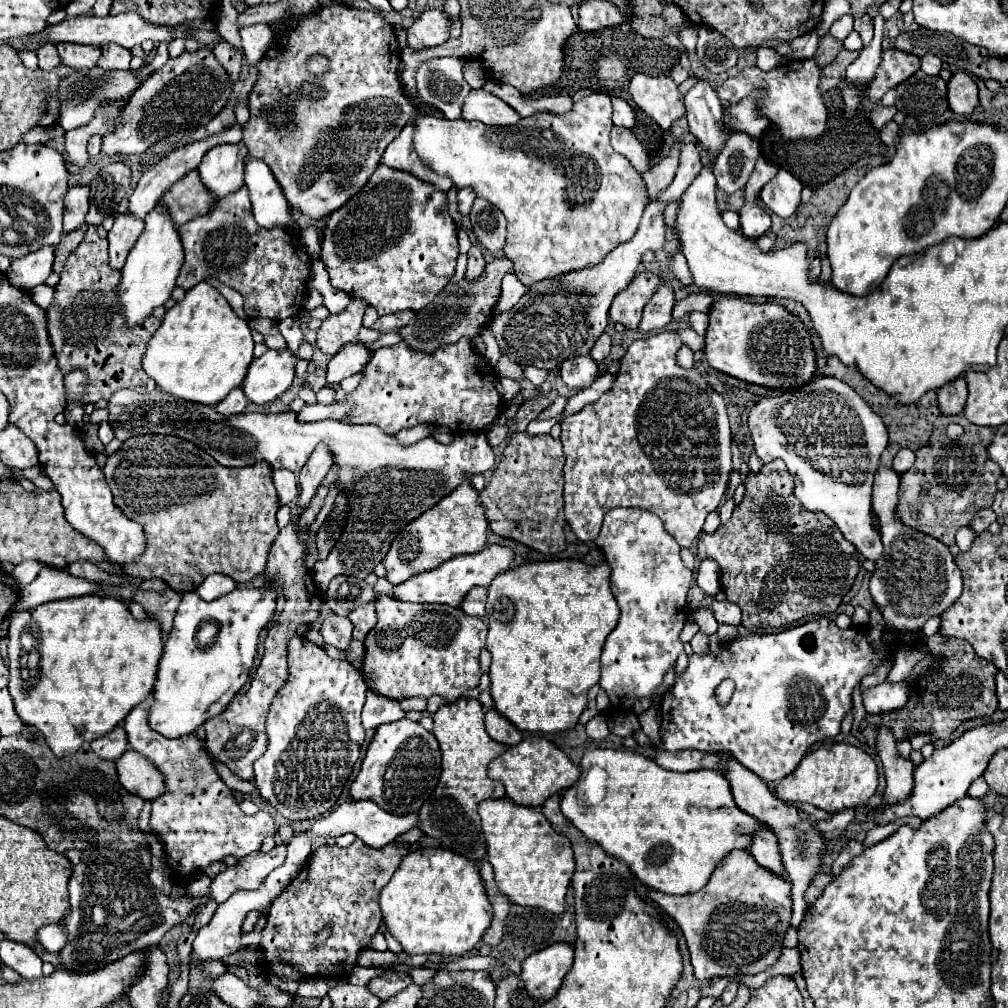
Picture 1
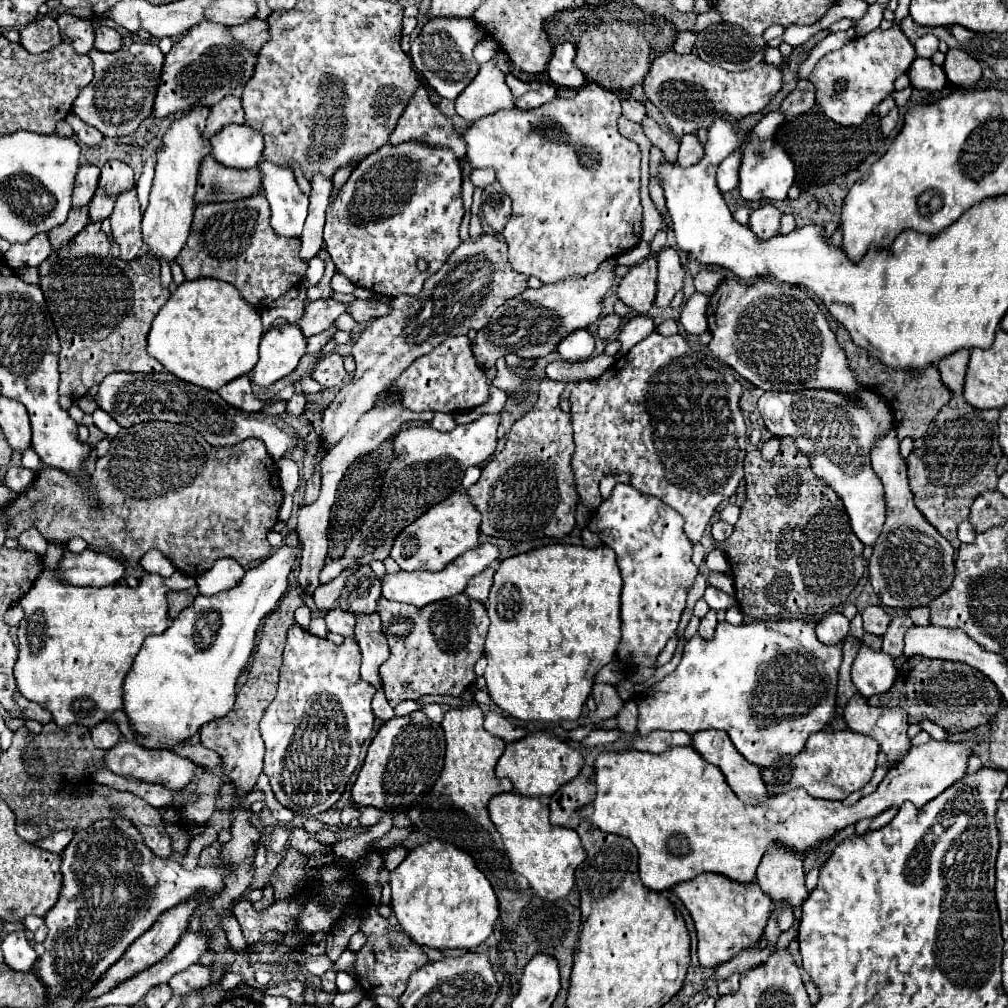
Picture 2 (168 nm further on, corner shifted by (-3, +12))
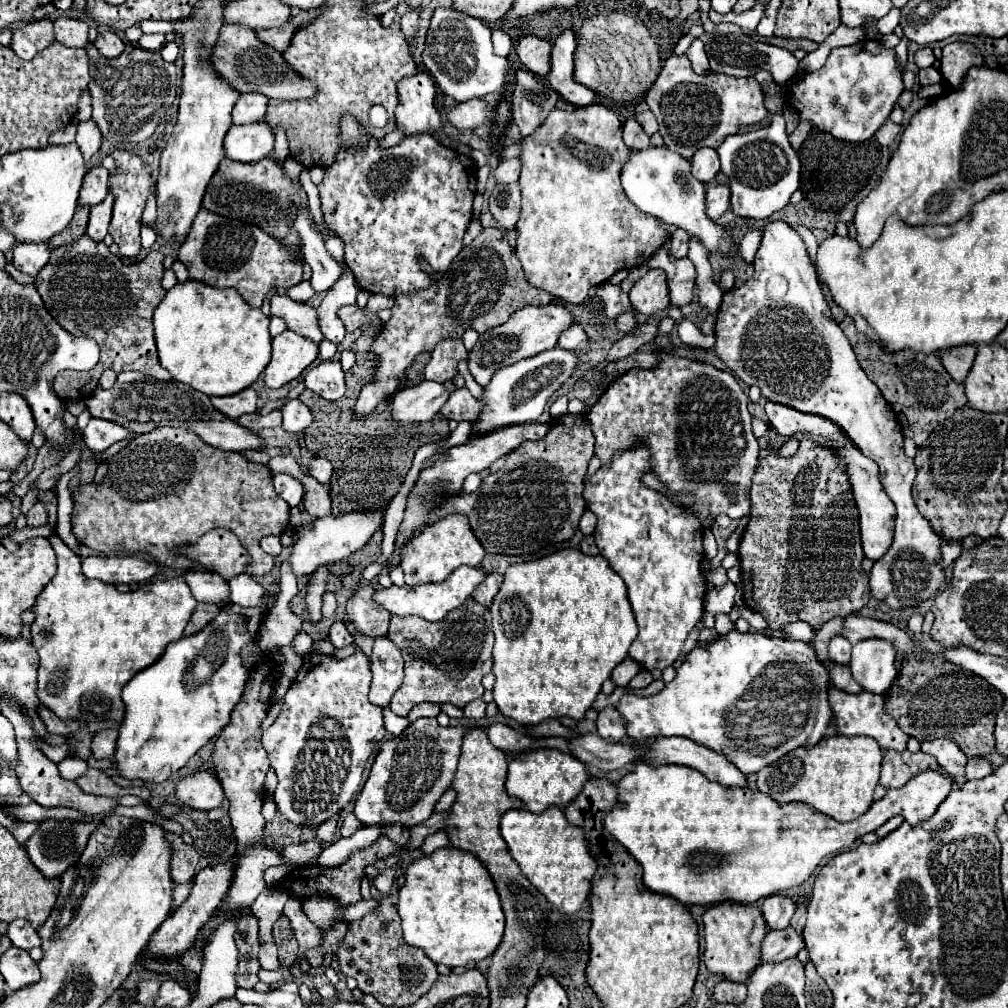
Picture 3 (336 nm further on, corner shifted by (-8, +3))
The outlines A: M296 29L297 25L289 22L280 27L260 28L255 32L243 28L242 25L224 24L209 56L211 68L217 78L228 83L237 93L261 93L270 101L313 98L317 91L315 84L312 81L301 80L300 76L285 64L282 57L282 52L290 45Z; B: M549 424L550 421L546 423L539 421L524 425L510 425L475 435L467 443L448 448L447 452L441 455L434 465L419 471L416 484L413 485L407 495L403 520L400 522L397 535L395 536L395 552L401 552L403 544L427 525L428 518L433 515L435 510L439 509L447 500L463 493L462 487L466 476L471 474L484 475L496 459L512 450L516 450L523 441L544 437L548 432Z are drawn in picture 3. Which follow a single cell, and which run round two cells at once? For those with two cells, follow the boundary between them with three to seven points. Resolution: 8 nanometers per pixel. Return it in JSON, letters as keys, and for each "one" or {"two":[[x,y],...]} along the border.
{"A":{"two":[[255,32],[265,44],[281,52]]},"B":"one"}

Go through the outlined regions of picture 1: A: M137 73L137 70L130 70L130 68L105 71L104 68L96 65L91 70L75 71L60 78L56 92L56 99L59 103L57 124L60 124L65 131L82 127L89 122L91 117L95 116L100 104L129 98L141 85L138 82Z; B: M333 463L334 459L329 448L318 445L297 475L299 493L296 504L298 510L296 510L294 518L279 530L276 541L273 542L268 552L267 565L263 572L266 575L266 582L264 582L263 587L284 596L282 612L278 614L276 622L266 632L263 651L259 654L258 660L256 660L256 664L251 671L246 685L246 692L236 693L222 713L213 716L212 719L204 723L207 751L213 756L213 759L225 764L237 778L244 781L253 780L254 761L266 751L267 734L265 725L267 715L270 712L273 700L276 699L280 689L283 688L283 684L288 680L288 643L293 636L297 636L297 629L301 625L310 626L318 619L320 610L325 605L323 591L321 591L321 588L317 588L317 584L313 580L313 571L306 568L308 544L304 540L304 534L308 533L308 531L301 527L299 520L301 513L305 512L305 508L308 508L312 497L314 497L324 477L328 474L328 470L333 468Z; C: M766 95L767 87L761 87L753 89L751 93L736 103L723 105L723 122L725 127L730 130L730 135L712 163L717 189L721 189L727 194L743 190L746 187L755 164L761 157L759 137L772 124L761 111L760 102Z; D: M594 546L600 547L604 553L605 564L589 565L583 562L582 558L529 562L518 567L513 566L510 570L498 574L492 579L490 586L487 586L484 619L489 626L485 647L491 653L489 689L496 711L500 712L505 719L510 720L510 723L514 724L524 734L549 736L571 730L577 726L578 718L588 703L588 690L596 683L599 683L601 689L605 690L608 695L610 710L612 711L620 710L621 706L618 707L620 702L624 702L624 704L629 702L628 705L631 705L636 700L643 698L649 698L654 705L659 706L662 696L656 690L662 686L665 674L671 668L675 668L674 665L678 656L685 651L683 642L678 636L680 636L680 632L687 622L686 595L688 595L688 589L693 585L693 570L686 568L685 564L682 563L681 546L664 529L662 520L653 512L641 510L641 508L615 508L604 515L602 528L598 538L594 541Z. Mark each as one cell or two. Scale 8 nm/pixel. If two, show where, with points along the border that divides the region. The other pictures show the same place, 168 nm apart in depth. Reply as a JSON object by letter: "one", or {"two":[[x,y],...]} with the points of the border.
{"A":"one","B":"one","C":{"two":[[730,132],[733,130],[743,130],[758,139]]},"D":{"two":[[606,562],[610,568],[609,584],[618,607],[618,619],[600,652],[599,682]]}}

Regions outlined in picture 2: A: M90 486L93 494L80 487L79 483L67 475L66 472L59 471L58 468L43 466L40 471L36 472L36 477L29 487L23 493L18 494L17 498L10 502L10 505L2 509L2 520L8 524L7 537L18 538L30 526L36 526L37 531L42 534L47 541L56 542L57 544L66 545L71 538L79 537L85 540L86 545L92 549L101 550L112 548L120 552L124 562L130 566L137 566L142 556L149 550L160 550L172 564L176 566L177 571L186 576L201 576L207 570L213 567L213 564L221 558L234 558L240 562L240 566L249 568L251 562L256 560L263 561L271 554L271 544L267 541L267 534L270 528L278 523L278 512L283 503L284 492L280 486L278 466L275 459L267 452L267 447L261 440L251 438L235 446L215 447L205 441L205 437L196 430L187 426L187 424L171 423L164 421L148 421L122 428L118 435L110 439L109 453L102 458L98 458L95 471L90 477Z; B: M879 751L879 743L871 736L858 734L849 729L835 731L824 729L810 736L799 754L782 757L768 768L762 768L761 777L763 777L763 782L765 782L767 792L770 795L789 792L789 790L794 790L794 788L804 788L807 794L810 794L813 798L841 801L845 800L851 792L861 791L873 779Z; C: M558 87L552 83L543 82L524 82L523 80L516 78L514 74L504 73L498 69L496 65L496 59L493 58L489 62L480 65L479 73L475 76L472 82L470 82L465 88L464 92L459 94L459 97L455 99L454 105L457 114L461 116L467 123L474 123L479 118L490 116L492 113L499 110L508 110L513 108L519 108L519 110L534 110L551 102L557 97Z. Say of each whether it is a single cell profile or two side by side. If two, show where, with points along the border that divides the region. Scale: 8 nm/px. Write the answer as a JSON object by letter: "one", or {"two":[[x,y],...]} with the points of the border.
{"A":"one","B":"one","C":{"two":[[506,76],[505,83],[511,92],[514,107]]}}

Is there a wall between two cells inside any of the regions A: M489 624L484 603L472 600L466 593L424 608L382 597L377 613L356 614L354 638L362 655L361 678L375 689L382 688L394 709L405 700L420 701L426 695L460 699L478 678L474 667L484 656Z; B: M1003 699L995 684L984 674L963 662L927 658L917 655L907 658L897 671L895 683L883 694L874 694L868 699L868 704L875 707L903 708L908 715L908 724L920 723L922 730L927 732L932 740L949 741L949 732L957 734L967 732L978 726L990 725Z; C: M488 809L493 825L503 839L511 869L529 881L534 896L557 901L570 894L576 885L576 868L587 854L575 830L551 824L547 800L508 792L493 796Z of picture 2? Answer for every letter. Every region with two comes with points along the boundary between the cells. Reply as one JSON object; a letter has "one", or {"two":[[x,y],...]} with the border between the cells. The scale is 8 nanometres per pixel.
{"A":{"two":[[377,612],[381,621],[381,630],[389,648],[387,659],[378,669],[382,687]]},"B":{"two":[[919,722],[922,719],[927,719],[937,723],[947,733]]},"C":"one"}

